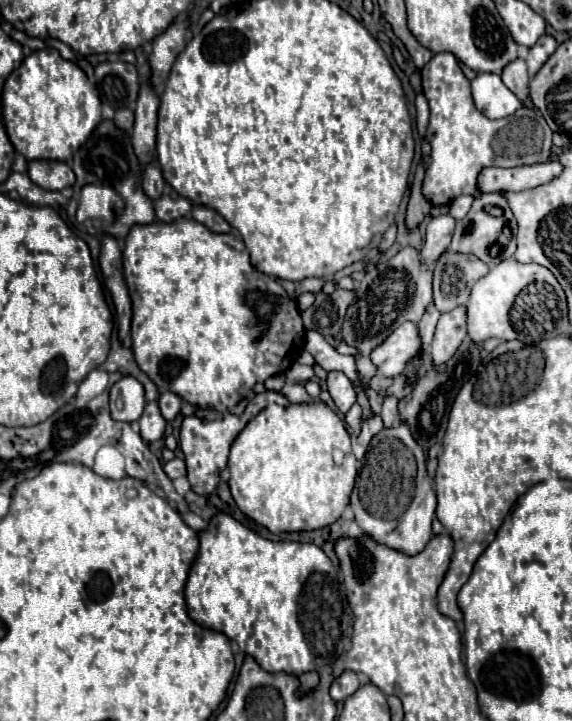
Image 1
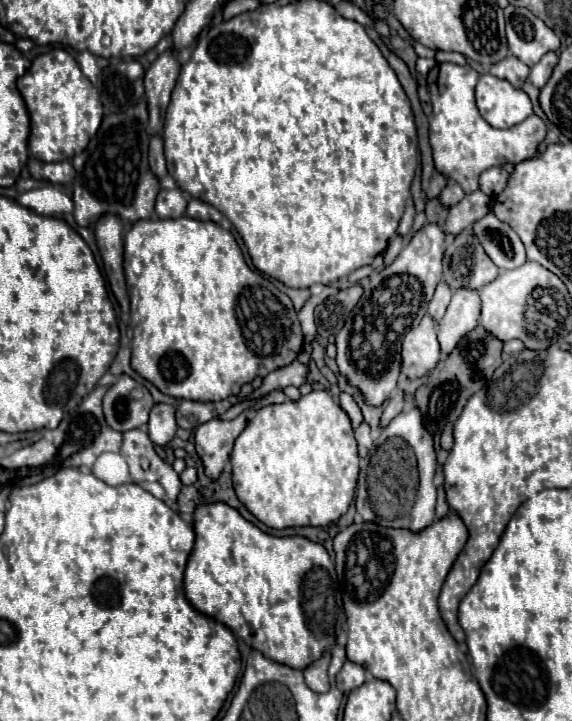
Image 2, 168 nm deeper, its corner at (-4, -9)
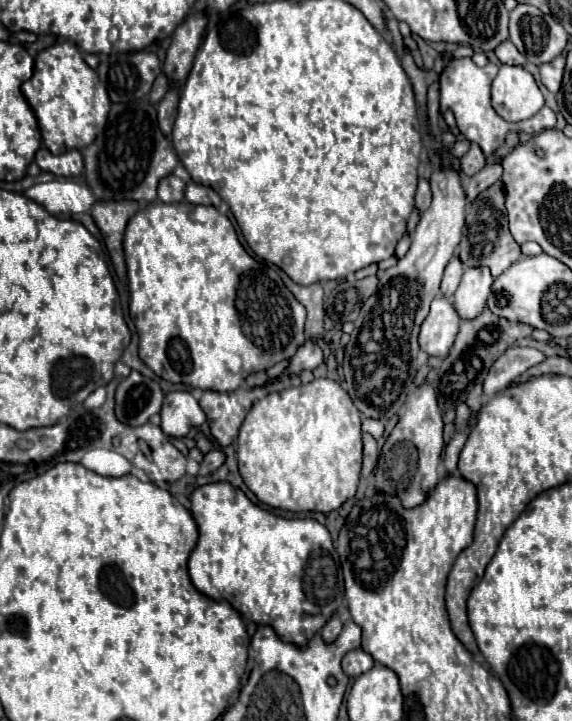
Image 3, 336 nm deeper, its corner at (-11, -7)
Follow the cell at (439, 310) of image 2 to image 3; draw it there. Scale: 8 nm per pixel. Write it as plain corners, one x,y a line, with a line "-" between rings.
453,256
445,268
445,274
443,274
443,282
441,282
441,294
451,298
453,292
457,290
459,282
461,282
461,276
463,276
463,264
459,260
459,256

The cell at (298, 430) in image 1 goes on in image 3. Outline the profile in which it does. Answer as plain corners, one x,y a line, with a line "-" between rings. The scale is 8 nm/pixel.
315,378
309,384
271,392
257,400
239,428
237,460
247,488
265,504
291,512
331,512
357,492
361,472
361,420
363,416
349,394
331,378

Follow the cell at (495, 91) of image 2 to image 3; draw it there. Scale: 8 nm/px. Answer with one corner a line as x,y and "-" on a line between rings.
501,64
491,96
497,114
509,122
527,120
545,104
535,78
525,68
509,64

